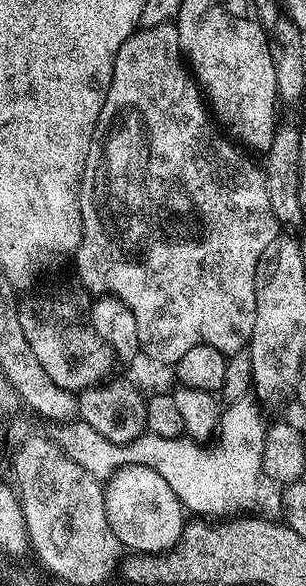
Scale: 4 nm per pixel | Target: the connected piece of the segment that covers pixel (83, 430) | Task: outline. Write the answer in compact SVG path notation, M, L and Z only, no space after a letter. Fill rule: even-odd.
M250 398L229 401L221 409L216 439L210 443L182 436L160 438L147 434L131 444L116 444L96 434L92 426L79 423L74 432L72 455L77 464L88 470L88 474L103 482L109 482L121 468L129 464L148 466L156 470L156 474L160 474L168 486L172 486L172 494L180 498L187 513L223 512L223 517L230 518L253 509L250 507L258 492L258 479L261 481L264 476L261 467L256 466L253 403L255 401Z

